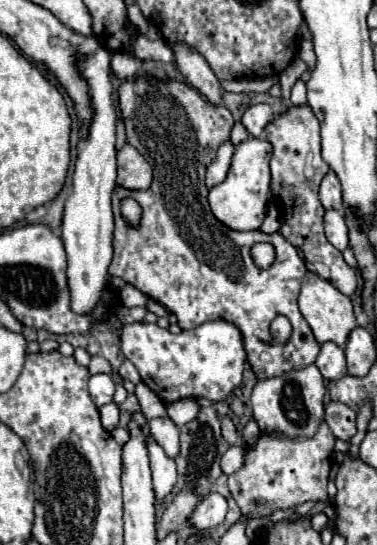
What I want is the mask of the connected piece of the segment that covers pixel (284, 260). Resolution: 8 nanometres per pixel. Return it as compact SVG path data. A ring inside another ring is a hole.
M145 78L137 80L125 80L119 86L119 108L121 116L125 120L127 130L127 142L135 146L149 164L153 166L153 184L146 191L128 191L117 186L112 194L112 210L115 216L115 232L113 232L113 260L109 264L109 276L119 276L125 282L133 284L141 292L145 292L149 298L161 302L167 306L175 316L181 330L197 328L211 320L231 320L243 334L247 360L257 374L259 380L265 380L267 376L279 376L283 372L303 368L307 364L313 364L319 354L319 344L313 338L313 332L305 318L301 316L297 308L297 296L301 280L307 272L305 262L297 254L297 250L279 234L265 234L261 230L255 232L237 232L227 228L225 224L217 224L217 218L211 214L205 186L205 170L207 164L215 158L215 152L223 140L229 138L233 128L233 116L229 110L221 110L215 104L203 100L203 96L183 82L157 82L155 86L147 82ZM131 196L143 206L143 218L139 228L129 228L119 212L121 198ZM255 242L269 242L277 248L277 268L259 270L253 264L253 258L249 254L251 246ZM275 316L287 316L293 332L291 338L285 344L279 344L271 338L269 324Z

